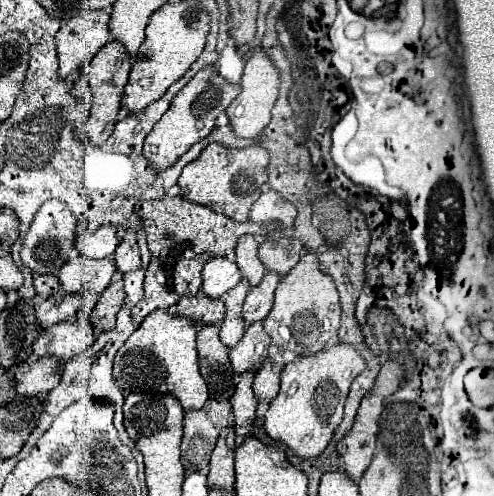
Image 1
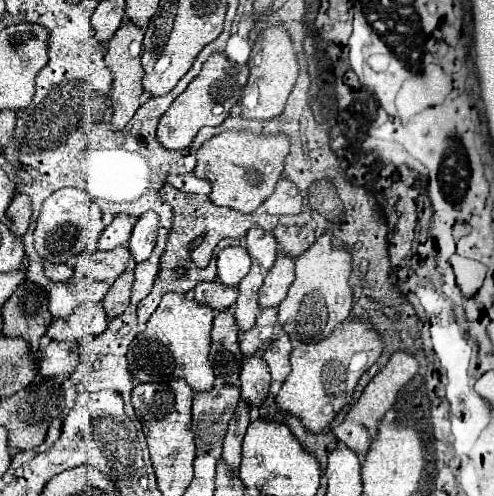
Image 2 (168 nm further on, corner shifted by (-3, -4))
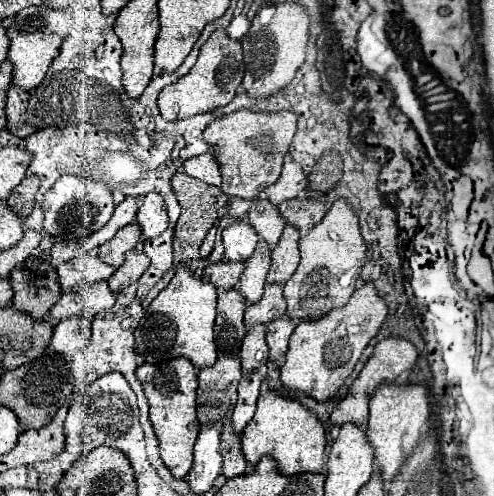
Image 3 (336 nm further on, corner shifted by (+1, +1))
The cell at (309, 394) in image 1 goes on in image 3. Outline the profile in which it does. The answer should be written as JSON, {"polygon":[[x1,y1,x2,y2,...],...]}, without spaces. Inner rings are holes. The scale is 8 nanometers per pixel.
{"polygon":[[365,282,353,292,343,308,333,308,319,320,301,320,289,340,285,364,281,366,281,382,287,386,287,390,305,392,317,402,327,402,353,372,363,348,371,338,375,338,385,316,385,300,379,296,373,282]]}

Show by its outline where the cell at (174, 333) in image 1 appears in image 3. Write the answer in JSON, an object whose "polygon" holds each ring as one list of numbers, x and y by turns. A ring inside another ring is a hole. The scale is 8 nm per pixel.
{"polygon":[[177,268,175,276,167,284,165,290,153,300,143,316,141,324,135,330,137,354,143,362,159,364,159,358,177,358,185,356,197,368,205,368,215,364,217,348,215,348,215,304,217,304,217,288,211,282,205,282,195,276,189,268]]}

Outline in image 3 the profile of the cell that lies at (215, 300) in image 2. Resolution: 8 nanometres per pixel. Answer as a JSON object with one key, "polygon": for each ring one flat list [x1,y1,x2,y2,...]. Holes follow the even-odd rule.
{"polygon":[[217,262,217,264,209,264,203,272,207,272,203,278,213,282,217,286,217,290,227,290,227,288,235,288,241,274,245,270,245,264,229,264,229,262]]}

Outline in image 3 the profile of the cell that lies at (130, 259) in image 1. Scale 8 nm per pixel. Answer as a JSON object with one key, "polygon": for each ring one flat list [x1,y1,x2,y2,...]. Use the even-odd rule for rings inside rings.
{"polygon":[[149,192,143,198,141,208,137,212,137,224,143,228,143,236,145,238,159,236,167,228,167,222,169,218,163,196,159,192]]}

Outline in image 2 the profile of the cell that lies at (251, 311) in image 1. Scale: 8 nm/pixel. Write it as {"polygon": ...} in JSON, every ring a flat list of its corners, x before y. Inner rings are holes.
{"polygon":[[277,255,275,265,267,273,261,289,259,289,259,305,261,307,277,307,285,295,289,285,293,283,293,259,287,255]]}

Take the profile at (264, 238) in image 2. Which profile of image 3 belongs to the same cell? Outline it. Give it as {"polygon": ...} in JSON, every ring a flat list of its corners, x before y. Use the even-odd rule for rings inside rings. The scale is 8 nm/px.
{"polygon":[[257,198,249,210,249,222,251,226,257,230,257,234,271,246,275,248,275,244,281,238,281,232,285,228,285,220,279,214,279,208,273,206,267,198]]}

